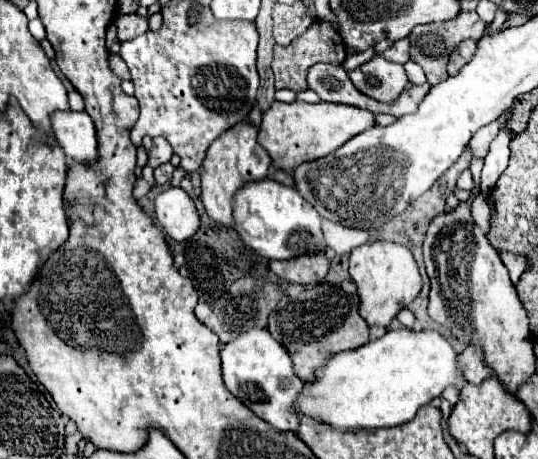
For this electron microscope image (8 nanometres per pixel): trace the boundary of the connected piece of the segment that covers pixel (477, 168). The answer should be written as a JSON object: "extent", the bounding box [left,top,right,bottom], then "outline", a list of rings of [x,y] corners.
{"extent":[470,159,484,194],"outline":[[[473,159],[470,164],[470,171],[474,180],[474,189],[471,194],[478,194],[480,192],[480,174],[484,164],[483,159]]]}

